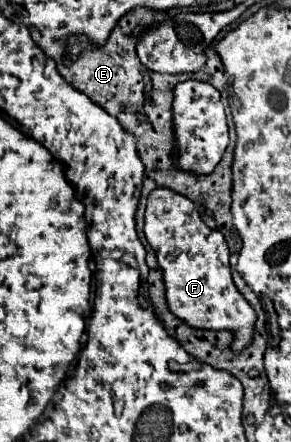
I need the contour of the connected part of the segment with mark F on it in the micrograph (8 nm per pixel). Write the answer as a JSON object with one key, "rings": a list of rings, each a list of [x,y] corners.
{"rings":[[[154,189],[150,193],[144,235],[156,251],[158,265],[164,271],[170,311],[196,329],[232,331],[234,351],[244,351],[256,335],[256,313],[232,281],[228,265],[230,251],[224,235],[212,231],[202,221],[200,213],[192,211],[192,201],[188,197],[168,189]]]}

